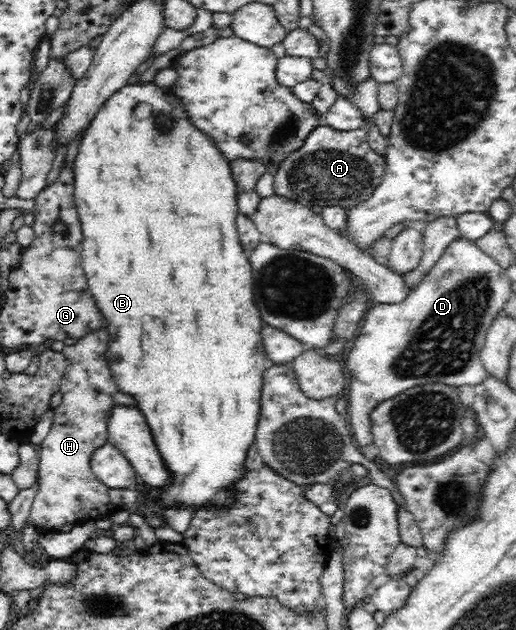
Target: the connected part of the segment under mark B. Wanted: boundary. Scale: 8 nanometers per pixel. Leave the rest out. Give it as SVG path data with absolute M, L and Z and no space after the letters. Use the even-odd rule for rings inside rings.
M155 83L128 84L113 93L104 102L96 113L79 143L78 153L72 165L74 173L74 201L78 213L82 234L82 253L80 254L81 265L86 275L88 286L95 298L102 317L107 318L106 331L110 334L110 344L106 357L109 358L109 366L117 378L118 385L123 393L129 394L137 400L137 408L142 410L150 425L151 433L154 434L159 452L163 460L169 466L173 474L171 489L158 490L159 497L156 499L163 503L163 509L167 506L177 508L199 509L204 503L223 503L228 501L228 492L225 487L231 486L236 479L242 478L247 471L244 470L244 461L252 443L255 443L256 429L260 416L260 393L263 385L263 372L272 366L273 361L265 353L260 334L263 331L259 308L254 300L254 273L250 258L243 249L236 217L239 213L238 195L239 188L233 180L229 160L223 156L222 150L215 145L215 140L203 131L199 131L185 111L185 106L179 103L172 89L157 87ZM137 105L149 105L149 117L137 119L135 107Z

